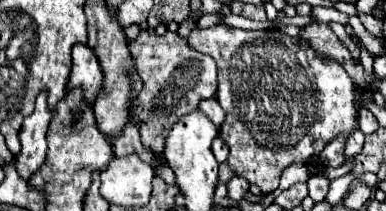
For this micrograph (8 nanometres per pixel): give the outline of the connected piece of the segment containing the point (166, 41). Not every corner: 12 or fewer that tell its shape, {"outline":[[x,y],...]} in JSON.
{"outline":[[176,32],[128,48],[132,120],[160,156],[170,128],[216,96],[216,62]]}

